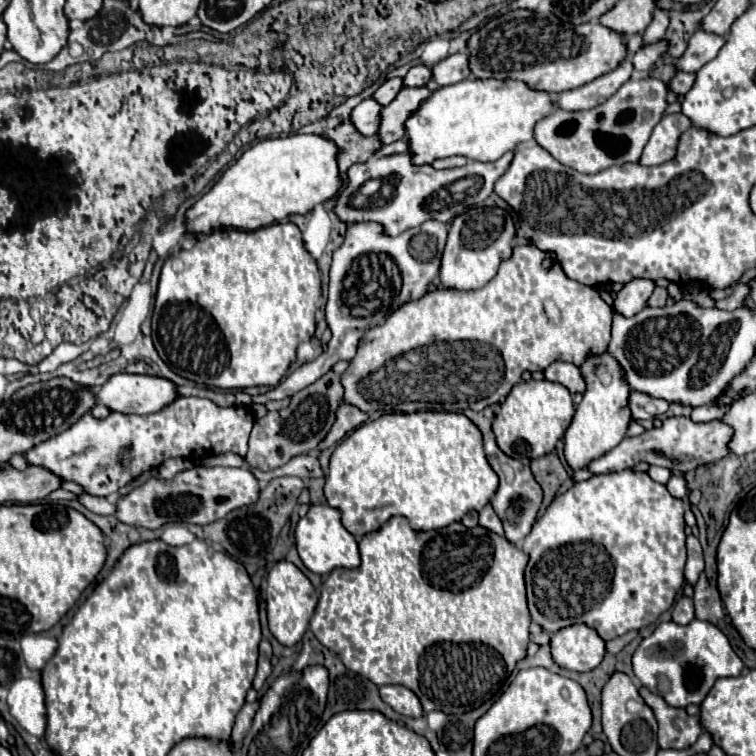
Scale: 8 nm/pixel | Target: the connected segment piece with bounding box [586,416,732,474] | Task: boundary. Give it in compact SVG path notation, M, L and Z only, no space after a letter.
M666 418L662 428L652 428L646 430L642 436L636 438L624 438L618 446L614 446L610 452L602 454L600 458L594 458L588 462L586 470L592 474L610 474L610 472L620 472L624 468L632 468L638 462L648 462L654 466L664 466L674 472L688 472L696 466L716 462L722 456L730 454L726 452L726 440L730 440L732 432L722 424L720 420L714 420L710 424L694 424L690 418Z

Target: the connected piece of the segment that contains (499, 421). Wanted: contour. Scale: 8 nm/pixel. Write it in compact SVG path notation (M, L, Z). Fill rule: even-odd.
M548 380L536 382L520 382L512 388L508 398L504 400L500 412L494 418L492 430L496 434L496 442L504 454L516 460L532 460L550 454L558 440L564 436L570 420L574 416L574 402L572 394L562 386Z

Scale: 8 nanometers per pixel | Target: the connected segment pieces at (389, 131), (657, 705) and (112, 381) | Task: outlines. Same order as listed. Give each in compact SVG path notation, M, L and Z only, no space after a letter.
M402 88L398 96L382 108L380 112L380 128L378 128L378 138L382 144L390 144L402 138L402 120L418 108L418 104L430 96L430 88Z
M638 688L644 702L652 708L658 720L658 744L660 748L674 748L682 750L694 744L702 734L700 716L688 716L684 708L674 708L664 702L662 696L652 694L648 688Z
M114 374L96 390L96 402L122 414L158 412L158 408L170 404L174 396L178 396L174 382L140 374Z

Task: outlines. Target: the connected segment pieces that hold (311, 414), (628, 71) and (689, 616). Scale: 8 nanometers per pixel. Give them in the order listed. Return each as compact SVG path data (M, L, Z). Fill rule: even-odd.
M330 370L314 384L296 392L288 408L268 412L266 416L254 422L248 452L244 456L246 466L258 470L274 470L286 464L286 460L290 460L292 456L314 450L314 444L318 444L318 440L322 440L322 436L326 436L326 432L330 430L330 424L334 424L334 416L340 404L342 404L342 384L338 374Z
M622 60L618 68L614 68L612 72L580 86L568 92L560 92L554 98L554 104L562 110L568 112L576 112L576 110L586 110L586 108L594 108L594 104L602 104L602 100L608 100L626 80L630 80L632 76L632 62L630 60Z
M682 596L676 604L674 604L674 610L672 610L672 620L676 624L690 624L694 620L694 604L690 598Z

